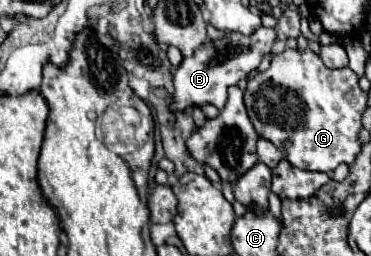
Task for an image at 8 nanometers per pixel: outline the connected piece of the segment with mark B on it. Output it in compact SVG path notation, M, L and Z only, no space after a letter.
M260 26L254 34L244 36L234 32L232 36L220 40L218 44L208 44L202 46L192 58L184 58L182 64L174 72L174 86L176 86L176 96L172 102L172 110L182 110L182 108L192 108L194 104L204 106L204 104L214 104L216 108L222 108L228 98L228 86L238 84L238 80L248 78L250 72L258 68L262 62L262 56L270 52L272 44L276 40L276 28L266 28Z

